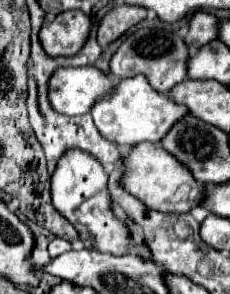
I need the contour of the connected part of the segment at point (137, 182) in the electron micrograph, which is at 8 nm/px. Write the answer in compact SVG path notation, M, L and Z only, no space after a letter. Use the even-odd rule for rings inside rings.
M144 142L136 146L136 150L130 150L130 154L124 156L124 162L128 162L128 174L124 174L124 188L132 196L140 198L148 208L184 214L202 204L206 186L198 184L192 172L182 162L172 158L172 154L162 146L152 146L150 142Z

